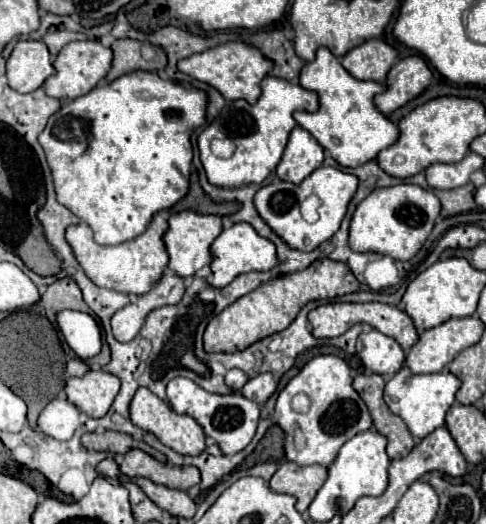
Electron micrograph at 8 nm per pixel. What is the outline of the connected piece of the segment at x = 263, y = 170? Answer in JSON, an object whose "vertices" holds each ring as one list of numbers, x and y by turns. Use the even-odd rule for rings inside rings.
{"vertices":[[268,75,260,87,262,87,262,95,254,105,246,103,244,99,228,101,222,113,198,135,200,161,212,185,240,187,248,183,262,183,280,163,284,147,288,143,288,135,296,127,292,113,294,111,310,111,310,113,318,111,318,95,286,79],[224,137,236,143,236,153,230,159,218,159,210,151,210,141,224,139]]}

